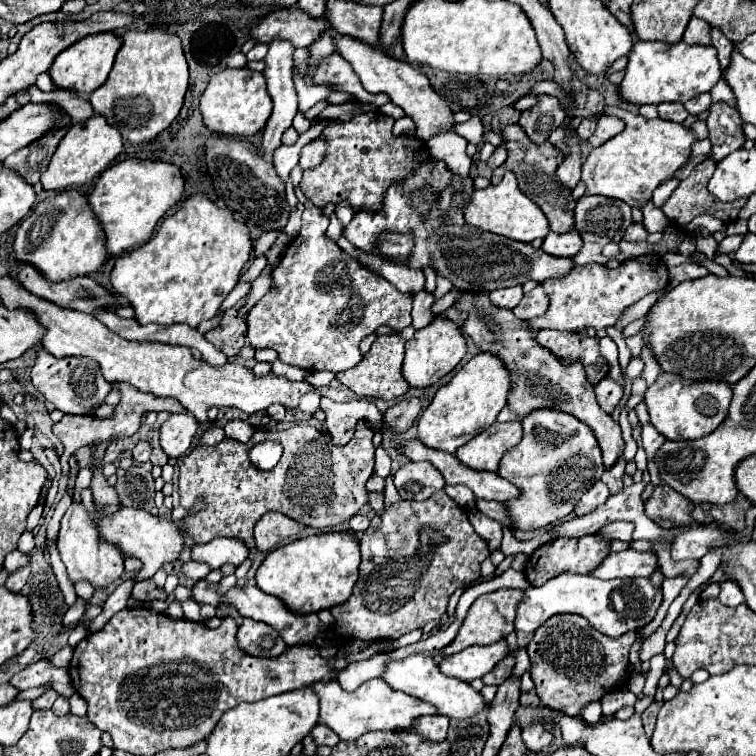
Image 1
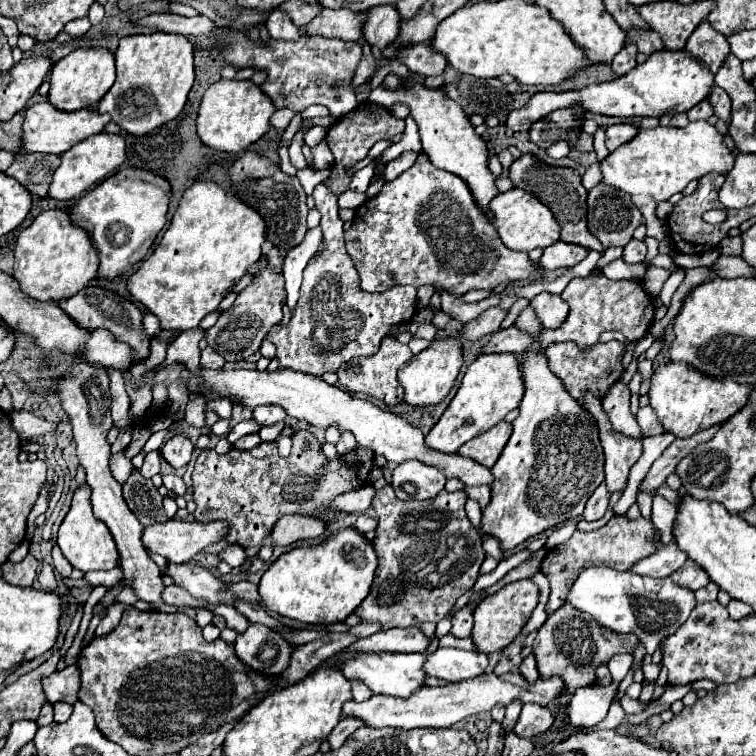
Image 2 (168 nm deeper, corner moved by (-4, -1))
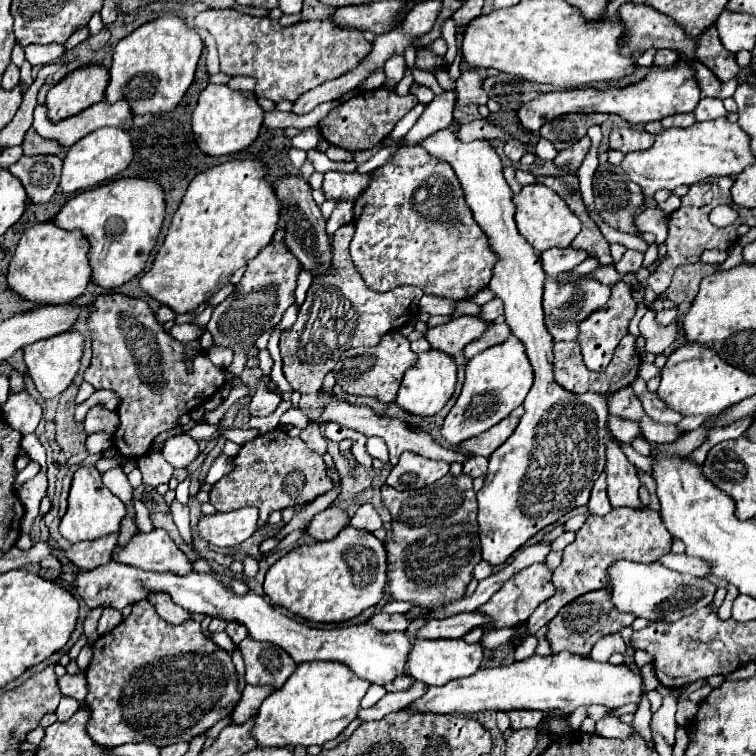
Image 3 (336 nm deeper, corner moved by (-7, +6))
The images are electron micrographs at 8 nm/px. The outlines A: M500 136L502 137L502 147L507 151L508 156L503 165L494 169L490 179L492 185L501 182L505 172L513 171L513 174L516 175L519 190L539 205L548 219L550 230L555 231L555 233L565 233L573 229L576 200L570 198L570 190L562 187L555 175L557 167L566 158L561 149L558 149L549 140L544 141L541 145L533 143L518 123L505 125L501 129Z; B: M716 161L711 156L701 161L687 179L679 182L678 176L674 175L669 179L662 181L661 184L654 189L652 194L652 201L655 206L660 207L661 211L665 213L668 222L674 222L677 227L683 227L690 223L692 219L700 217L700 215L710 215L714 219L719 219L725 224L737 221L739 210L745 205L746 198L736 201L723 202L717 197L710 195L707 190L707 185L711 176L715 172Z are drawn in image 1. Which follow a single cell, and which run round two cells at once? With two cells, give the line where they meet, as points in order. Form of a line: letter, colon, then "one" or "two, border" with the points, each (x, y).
A: one
B: two, border (679, 182), (661, 204), (660, 208)

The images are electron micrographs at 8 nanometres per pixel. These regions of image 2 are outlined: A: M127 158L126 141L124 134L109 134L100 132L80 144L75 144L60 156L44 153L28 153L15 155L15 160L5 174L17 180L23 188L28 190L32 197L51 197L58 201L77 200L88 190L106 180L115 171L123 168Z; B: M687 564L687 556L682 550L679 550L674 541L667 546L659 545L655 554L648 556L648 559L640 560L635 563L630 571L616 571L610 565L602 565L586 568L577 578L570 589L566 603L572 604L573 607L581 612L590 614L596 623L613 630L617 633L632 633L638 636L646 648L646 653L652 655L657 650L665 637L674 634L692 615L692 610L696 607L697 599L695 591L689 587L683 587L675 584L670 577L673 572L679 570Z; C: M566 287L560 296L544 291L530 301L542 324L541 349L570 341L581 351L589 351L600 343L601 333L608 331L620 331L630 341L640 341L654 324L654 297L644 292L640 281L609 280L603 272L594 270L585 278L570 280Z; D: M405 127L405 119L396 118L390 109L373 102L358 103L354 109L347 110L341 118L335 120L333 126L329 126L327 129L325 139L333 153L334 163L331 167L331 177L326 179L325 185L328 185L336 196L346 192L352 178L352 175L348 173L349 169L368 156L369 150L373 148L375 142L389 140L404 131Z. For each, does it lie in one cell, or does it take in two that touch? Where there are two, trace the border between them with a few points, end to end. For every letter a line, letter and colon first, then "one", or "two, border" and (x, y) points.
A: two, border (61, 157), (60, 163), (52, 176), (48, 196)
B: two, border (630, 571), (656, 578), (669, 577)
C: two, border (560, 295), (569, 308), (564, 322), (555, 328), (542, 328)
D: one

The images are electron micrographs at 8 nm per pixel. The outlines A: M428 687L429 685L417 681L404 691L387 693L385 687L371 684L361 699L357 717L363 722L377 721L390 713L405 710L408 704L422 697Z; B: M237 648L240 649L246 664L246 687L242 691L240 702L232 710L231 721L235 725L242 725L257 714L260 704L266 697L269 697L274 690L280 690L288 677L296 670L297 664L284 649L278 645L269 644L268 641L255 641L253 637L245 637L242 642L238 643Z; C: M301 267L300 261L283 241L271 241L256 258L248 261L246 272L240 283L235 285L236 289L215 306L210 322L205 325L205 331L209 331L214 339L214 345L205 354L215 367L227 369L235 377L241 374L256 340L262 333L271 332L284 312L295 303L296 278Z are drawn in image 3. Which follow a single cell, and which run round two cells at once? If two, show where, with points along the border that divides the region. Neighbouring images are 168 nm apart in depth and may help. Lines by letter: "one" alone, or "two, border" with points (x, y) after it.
A: two, border (386, 691), (373, 705), (361, 708)
B: two, border (246, 684), (270, 684), (274, 689)
C: two, border (214, 344), (225, 346), (232, 352), (232, 360), (227, 368)

